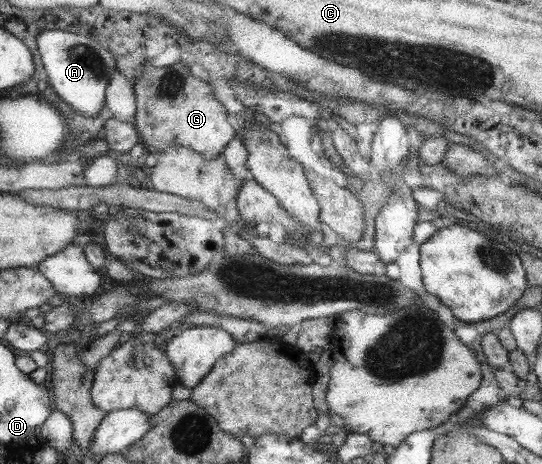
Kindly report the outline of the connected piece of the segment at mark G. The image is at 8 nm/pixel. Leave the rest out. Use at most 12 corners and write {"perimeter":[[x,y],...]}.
{"perimeter":[[144,63],[133,124],[156,153],[212,160],[236,136],[185,63]]}

